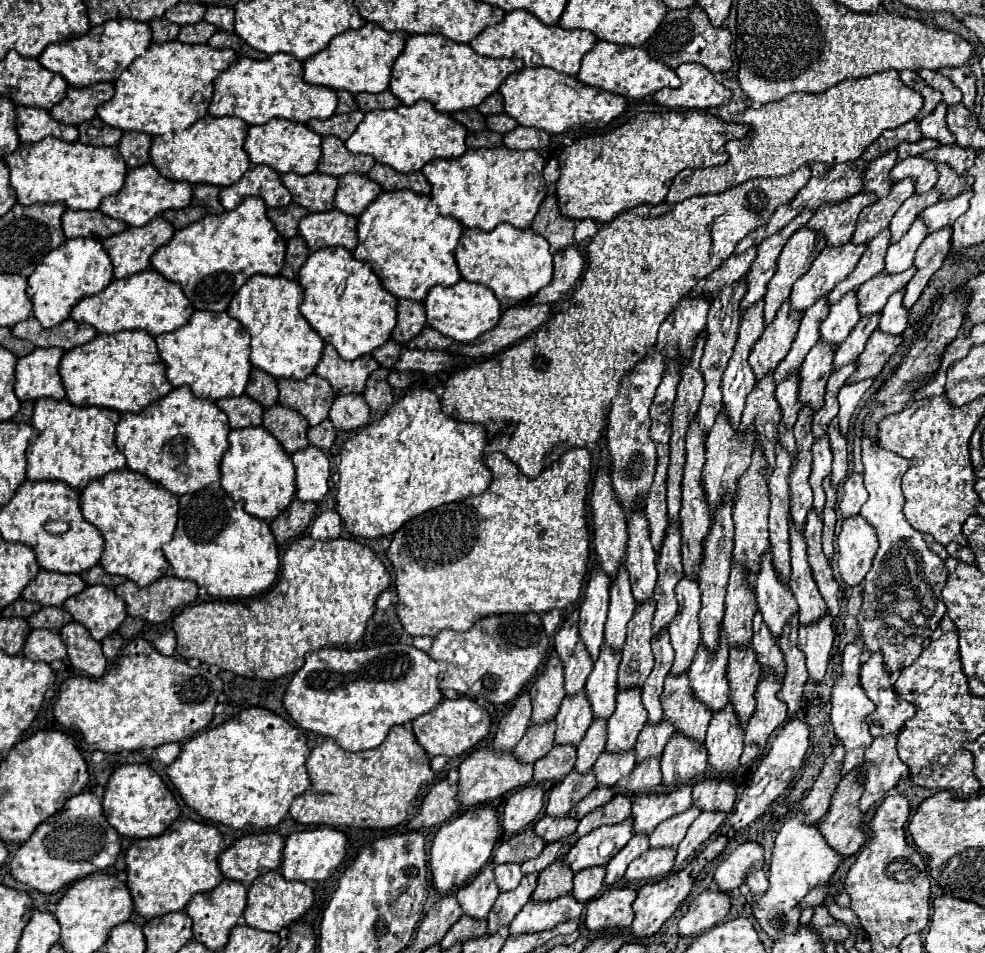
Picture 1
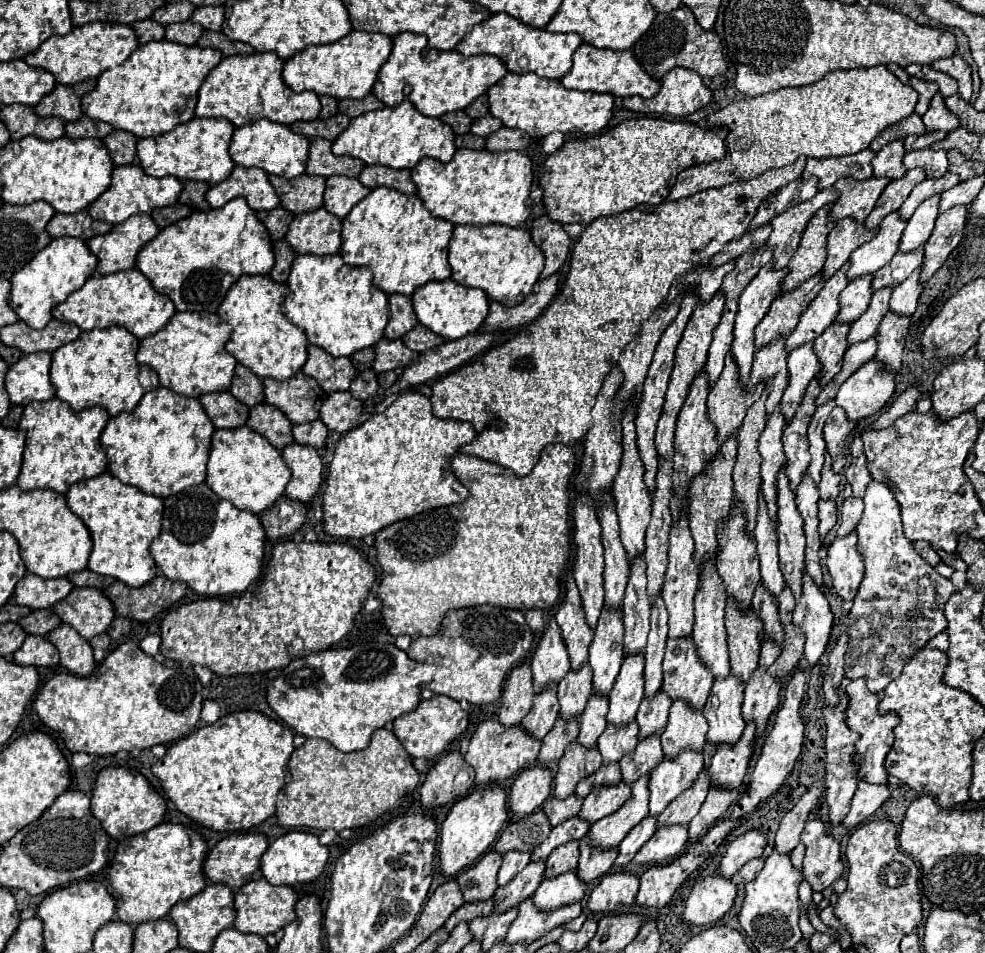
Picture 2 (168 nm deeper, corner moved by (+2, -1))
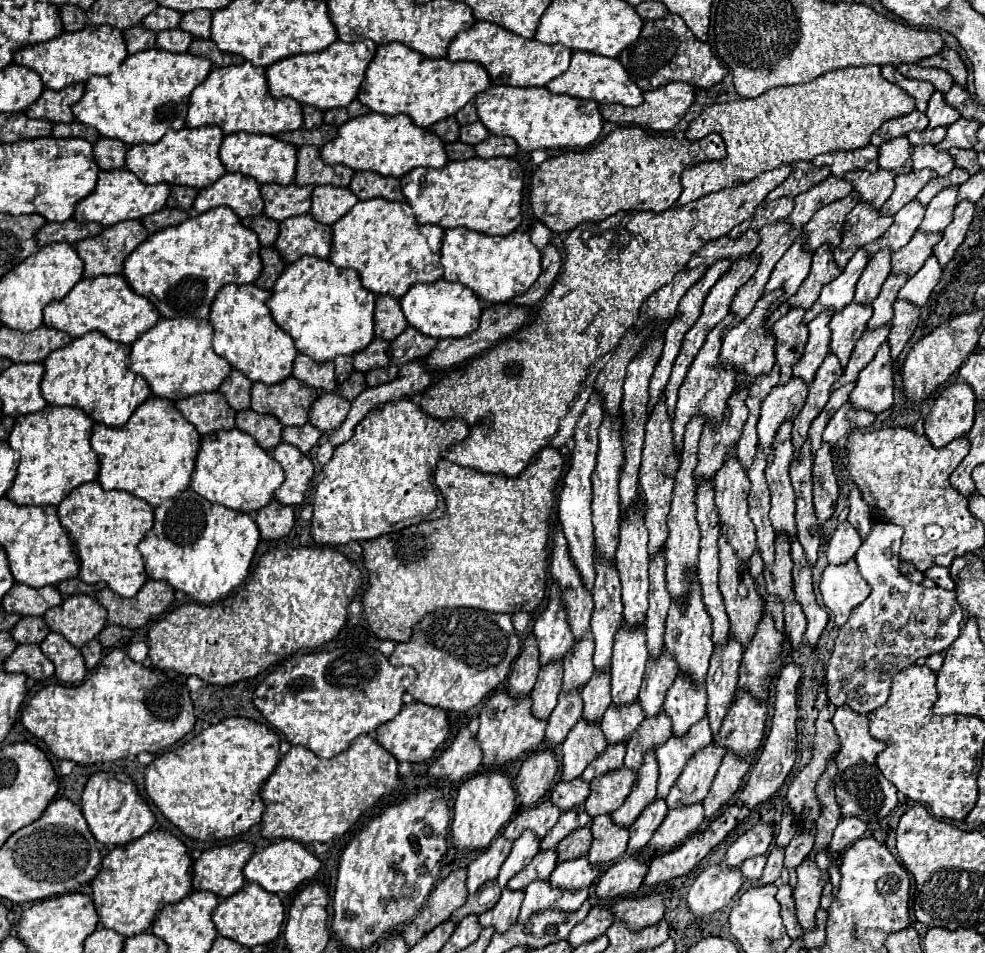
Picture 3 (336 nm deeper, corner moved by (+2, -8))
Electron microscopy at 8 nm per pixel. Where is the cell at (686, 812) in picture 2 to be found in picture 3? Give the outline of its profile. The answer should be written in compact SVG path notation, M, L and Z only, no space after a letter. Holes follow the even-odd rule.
M714 742L706 746L706 750L698 750L698 754L686 762L678 782L674 782L670 794L666 796L668 808L702 802L710 792L712 780L718 772L718 766L722 764L724 754L726 750L722 750L722 746L714 746Z

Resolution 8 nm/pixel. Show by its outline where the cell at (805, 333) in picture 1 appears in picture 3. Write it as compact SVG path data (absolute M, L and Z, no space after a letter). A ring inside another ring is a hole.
M864 248L856 250L856 254L854 254L854 256L850 258L850 262L846 264L844 272L842 272L836 280L832 280L830 284L826 284L826 286L822 288L822 294L818 296L818 300L814 302L814 306L812 306L812 308L806 312L806 316L804 316L804 324L812 322L812 320L814 320L820 312L824 312L824 310L834 310L834 312L838 312L838 310L842 310L846 304L850 304L850 302L854 300L854 286L856 286L860 274L862 274L864 266L868 264L868 260L870 260L870 256L866 254Z

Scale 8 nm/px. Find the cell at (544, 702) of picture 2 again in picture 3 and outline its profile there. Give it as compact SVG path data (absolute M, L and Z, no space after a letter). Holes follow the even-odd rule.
M558 662L558 666L542 666L538 672L538 682L530 692L532 712L536 718L540 720L550 718L558 702L560 690L562 690L562 664Z

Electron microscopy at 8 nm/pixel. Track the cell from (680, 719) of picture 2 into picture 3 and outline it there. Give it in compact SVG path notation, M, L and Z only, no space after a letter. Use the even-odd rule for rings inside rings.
M676 678L666 692L664 710L672 718L672 734L686 734L706 714L706 686L690 686L686 678Z

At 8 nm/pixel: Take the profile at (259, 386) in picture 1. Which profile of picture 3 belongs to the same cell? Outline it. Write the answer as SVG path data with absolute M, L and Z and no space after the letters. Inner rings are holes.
M232 370L228 378L220 384L218 392L226 396L226 400L236 412L240 412L250 408L250 388L252 388L252 382L238 370Z

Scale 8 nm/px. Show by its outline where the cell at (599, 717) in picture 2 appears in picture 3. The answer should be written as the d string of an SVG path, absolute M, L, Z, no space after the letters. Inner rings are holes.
M594 670L594 678L590 678L590 682L586 682L586 686L582 688L582 698L584 698L584 718L590 722L600 720L606 708L612 704L610 670L606 670L606 674L598 674Z

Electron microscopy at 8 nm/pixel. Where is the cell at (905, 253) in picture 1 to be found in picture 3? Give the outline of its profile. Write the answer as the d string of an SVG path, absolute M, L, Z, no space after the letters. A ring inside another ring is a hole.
M950 186L942 190L938 196L934 196L928 204L924 222L920 224L920 230L924 232L942 232L954 218L954 206L956 206L956 192L958 186Z

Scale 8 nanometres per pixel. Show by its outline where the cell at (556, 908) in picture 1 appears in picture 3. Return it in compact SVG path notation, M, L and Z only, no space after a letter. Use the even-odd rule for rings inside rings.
M582 856L570 862L560 862L550 876L550 884L564 890L582 888L582 886L590 886L598 874L600 874L600 866L592 866L588 858Z

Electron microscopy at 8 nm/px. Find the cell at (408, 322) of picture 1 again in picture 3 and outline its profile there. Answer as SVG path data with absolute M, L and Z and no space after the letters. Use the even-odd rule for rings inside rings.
M378 296L374 310L374 336L392 342L392 338L402 334L406 326L408 322L400 310L400 302L390 296Z

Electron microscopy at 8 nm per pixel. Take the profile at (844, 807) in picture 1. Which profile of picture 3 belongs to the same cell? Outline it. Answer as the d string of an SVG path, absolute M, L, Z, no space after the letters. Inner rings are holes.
M826 852L816 854L816 860L804 860L798 868L798 882L794 886L792 898L796 906L796 918L804 930L814 928L814 914L820 908L822 888L828 882L828 864L830 858Z

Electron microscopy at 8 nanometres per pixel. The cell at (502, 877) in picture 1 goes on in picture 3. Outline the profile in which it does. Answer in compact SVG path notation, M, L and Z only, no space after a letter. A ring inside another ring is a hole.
M524 830L524 834L514 842L512 852L508 854L506 862L504 862L502 868L500 868L500 874L498 874L498 878L496 878L496 880L498 880L498 886L504 888L504 886L508 884L508 880L510 880L514 874L518 874L518 872L536 856L538 850L540 850L540 840L536 838L536 834Z

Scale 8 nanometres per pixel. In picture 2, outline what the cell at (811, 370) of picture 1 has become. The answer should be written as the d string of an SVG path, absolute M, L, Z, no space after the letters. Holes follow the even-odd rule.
M830 325L826 331L814 339L814 353L820 359L820 387L826 387L826 383L840 371L844 351L848 349L846 335L850 325Z

